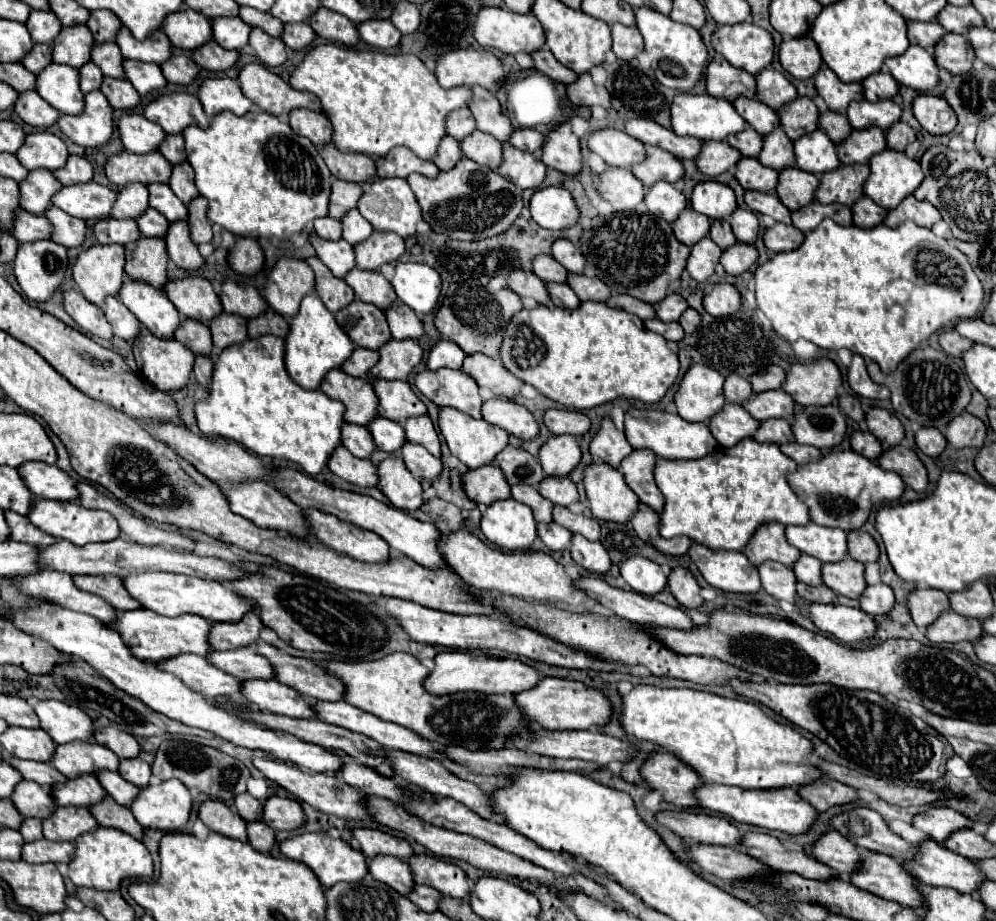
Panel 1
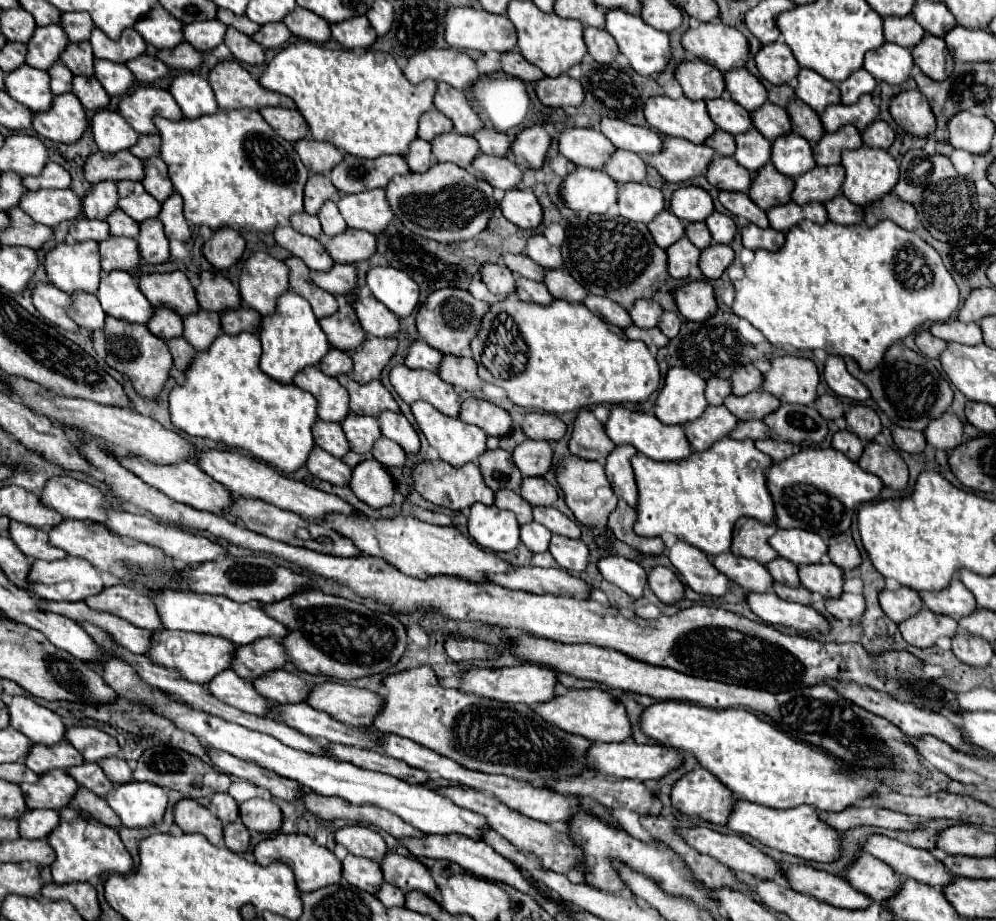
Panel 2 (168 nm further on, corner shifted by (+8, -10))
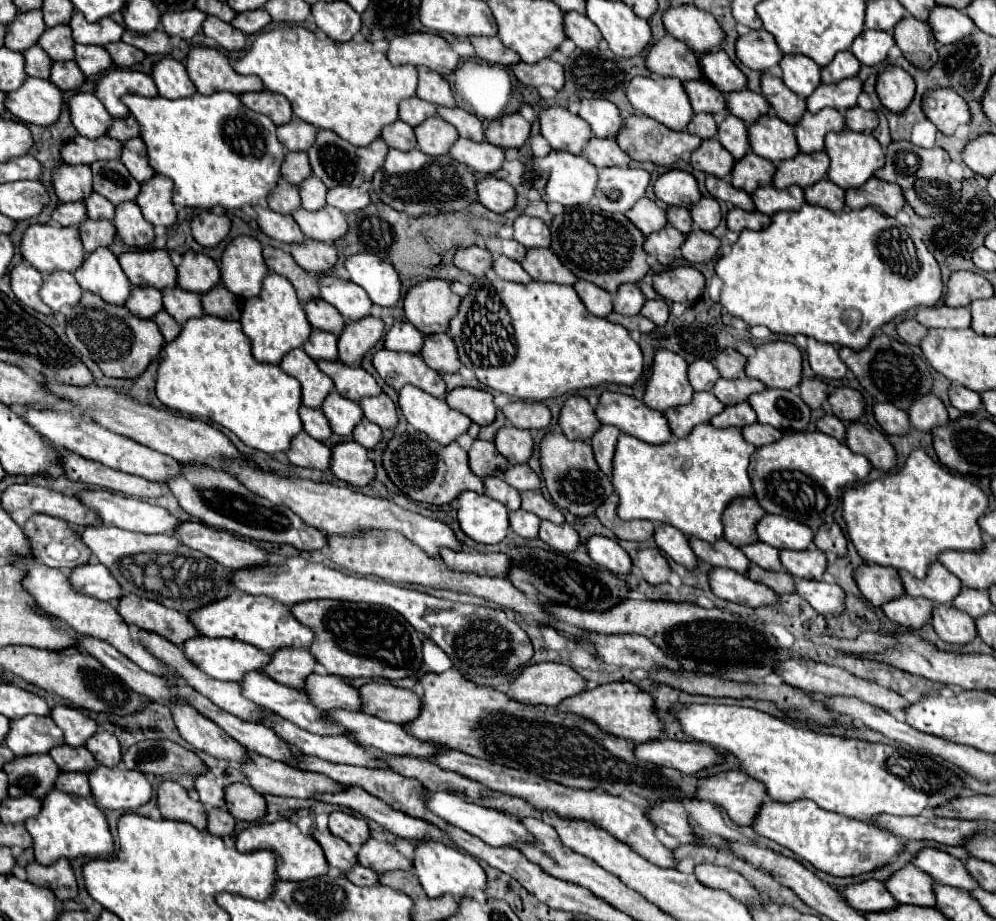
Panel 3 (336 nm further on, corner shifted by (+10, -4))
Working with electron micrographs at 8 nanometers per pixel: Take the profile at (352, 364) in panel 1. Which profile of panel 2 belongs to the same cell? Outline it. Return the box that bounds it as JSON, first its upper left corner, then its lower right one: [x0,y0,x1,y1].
[320,347,354,377]

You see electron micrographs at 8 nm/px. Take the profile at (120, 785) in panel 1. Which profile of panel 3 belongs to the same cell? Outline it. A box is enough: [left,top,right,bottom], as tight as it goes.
[48,745,96,773]

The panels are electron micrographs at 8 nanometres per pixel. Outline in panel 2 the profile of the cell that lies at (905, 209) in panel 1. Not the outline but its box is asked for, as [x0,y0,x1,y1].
[864,193,920,231]

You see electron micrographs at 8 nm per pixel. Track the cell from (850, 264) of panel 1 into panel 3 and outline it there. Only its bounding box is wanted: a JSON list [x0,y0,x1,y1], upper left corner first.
[716,203,944,351]

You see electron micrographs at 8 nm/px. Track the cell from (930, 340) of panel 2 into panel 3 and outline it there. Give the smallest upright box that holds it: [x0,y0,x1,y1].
[896,319,928,345]

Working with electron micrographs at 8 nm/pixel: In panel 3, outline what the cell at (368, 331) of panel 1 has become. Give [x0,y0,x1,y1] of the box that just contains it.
[304,299,344,335]

